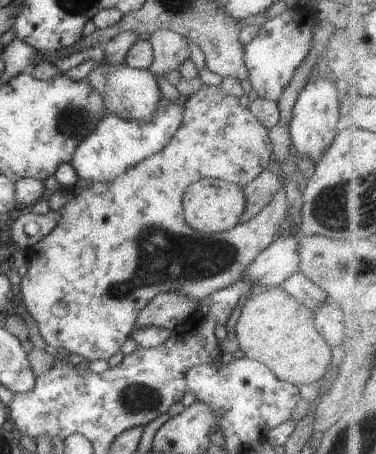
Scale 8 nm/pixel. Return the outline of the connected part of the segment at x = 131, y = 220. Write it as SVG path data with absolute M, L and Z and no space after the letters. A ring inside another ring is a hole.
M201 85L197 92L186 98L182 108L182 117L180 125L176 128L174 135L169 142L156 153L147 156L135 166L127 167L127 170L115 178L115 180L106 183L91 183L89 187L83 190L81 194L73 196L70 202L67 202L60 212L57 224L45 235L42 236L33 246L25 248L27 269L23 277L20 278L19 301L29 313L29 316L35 320L36 329L42 340L47 345L59 350L62 354L78 354L87 361L106 360L119 351L120 346L130 336L134 326L134 320L138 312L156 295L167 291L184 294L199 302L204 296L207 296L214 290L233 284L244 274L247 265L261 252L266 246L275 240L276 231L280 224L284 222L286 211L289 210L288 202L281 194L272 198L261 210L252 216L249 220L238 222L229 230L205 234L193 230L186 222L182 211L182 194L185 188L192 182L203 177L221 179L240 185L253 180L263 169L268 168L271 156L271 144L267 137L268 129L250 113L247 107L239 105L237 97L223 91L217 85Z

